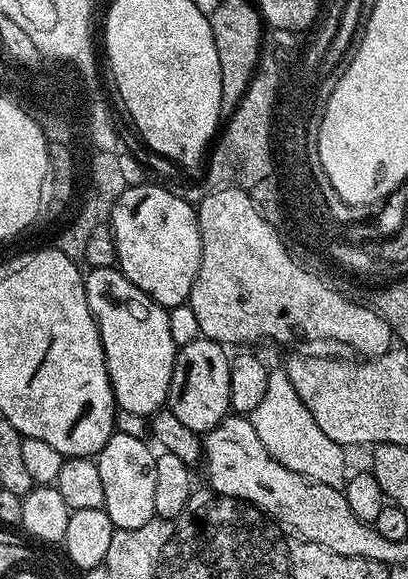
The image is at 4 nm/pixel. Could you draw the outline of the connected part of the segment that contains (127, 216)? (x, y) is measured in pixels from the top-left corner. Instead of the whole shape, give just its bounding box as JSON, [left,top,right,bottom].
[109,184,203,308]

